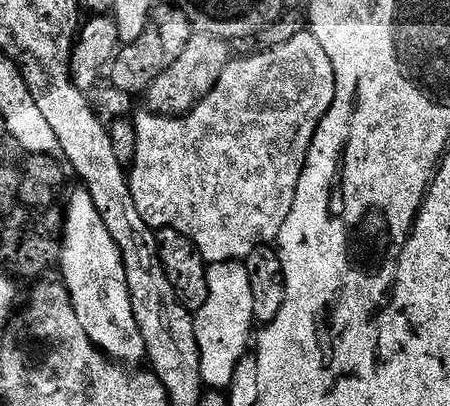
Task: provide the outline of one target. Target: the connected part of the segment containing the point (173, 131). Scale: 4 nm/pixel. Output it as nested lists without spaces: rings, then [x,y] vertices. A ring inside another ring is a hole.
[[[302,31],[294,37],[287,38],[282,45],[277,45],[274,49],[265,49],[254,57],[230,60],[223,75],[219,75],[219,83],[215,83],[213,90],[184,117],[162,117],[161,114],[152,111],[139,114],[135,117],[138,150],[135,151],[134,163],[127,176],[135,207],[139,207],[139,215],[143,215],[143,223],[150,225],[154,231],[174,229],[187,235],[187,239],[191,239],[191,243],[195,243],[195,247],[201,252],[206,266],[224,261],[241,261],[249,257],[251,251],[272,246],[283,231],[283,223],[287,223],[287,215],[291,215],[293,210],[299,179],[305,170],[307,155],[313,145],[317,128],[320,127],[322,119],[329,114],[329,109],[334,103],[335,67],[331,67],[331,58],[327,56],[327,51],[323,51],[319,39],[315,39],[313,33]]]

